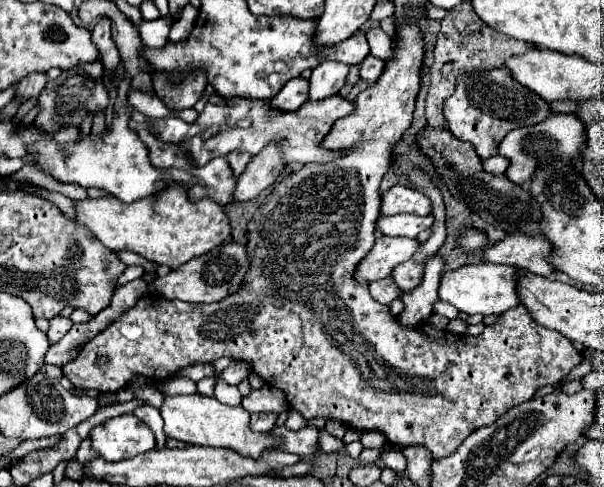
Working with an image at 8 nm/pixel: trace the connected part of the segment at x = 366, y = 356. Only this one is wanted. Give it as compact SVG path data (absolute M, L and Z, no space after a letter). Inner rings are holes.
M416 21L412 23L404 23L396 35L394 35L394 49L392 49L392 57L386 61L384 71L380 75L380 79L370 85L368 89L364 89L358 97L356 97L356 111L348 117L342 117L334 123L332 131L328 133L328 137L324 139L322 147L326 149L346 149L346 155L332 161L332 163L308 163L304 165L300 171L294 171L292 175L284 177L280 183L274 185L274 189L268 193L268 197L264 199L264 203L258 207L258 211L254 213L254 219L248 225L248 255L252 257L252 269L246 275L246 283L242 287L240 293L234 293L218 303L210 303L210 305L200 305L200 303L184 303L184 301L168 301L168 299L160 299L160 295L152 295L148 291L148 295L142 295L136 303L136 307L130 307L124 315L120 315L120 319L116 319L116 323L110 323L104 331L100 331L92 341L88 341L80 353L76 355L76 359L72 363L68 363L62 371L64 375L80 389L96 389L100 393L116 393L120 389L124 389L126 385L132 383L134 377L144 377L148 383L160 383L166 381L170 377L174 377L180 369L194 365L194 363L212 363L220 357L232 357L236 361L246 361L248 365L252 365L252 371L256 375L262 375L262 379L284 391L286 401L292 409L296 409L302 417L306 419L314 419L314 417L332 417L340 423L344 423L346 427L358 429L358 431L370 431L370 429L378 429L386 435L386 439L390 443L398 443L398 445L424 445L432 451L434 459L442 459L450 453L454 453L458 449L458 445L476 429L486 427L490 423L494 423L500 415L504 415L508 409L512 409L516 403L524 403L528 399L534 397L534 393L540 387L552 387L556 383L560 383L564 379L564 375L570 373L572 367L576 367L582 361L582 355L572 347L572 343L560 335L558 331L546 329L542 325L538 325L530 311L524 305L518 305L510 311L506 311L504 315L498 317L496 323L486 325L486 329L476 335L476 337L464 337L464 335L454 335L450 331L440 331L434 329L432 325L424 323L422 327L402 327L398 317L388 313L386 305L380 305L378 301L374 301L368 293L368 285L358 285L354 281L354 269L358 265L358 261L372 249L374 245L374 229L376 229L376 219L380 217L380 181L384 177L384 173L390 169L390 151L394 147L394 143L402 137L402 133L410 127L412 123L412 113L414 113L414 103L416 103L416 95L420 91L420 67L422 67L422 59L424 59L424 41L420 39L420 27L416 25ZM96 357L108 357L110 361L102 367L94 365Z

